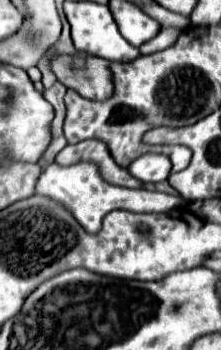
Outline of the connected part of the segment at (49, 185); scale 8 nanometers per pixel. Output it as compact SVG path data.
M84 162L74 166L58 166L50 164L36 184L36 194L48 196L56 202L62 202L72 216L92 234L96 234L102 226L102 218L112 210L132 210L132 212L168 212L172 210L178 200L172 196L166 196L162 192L148 192L148 190L132 190L132 188L120 188L112 186L102 180L96 164Z

